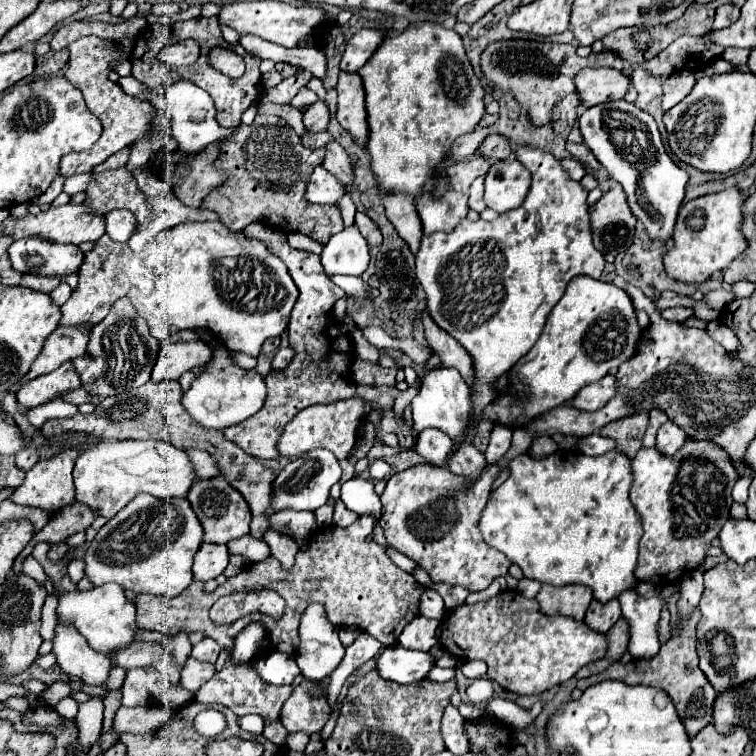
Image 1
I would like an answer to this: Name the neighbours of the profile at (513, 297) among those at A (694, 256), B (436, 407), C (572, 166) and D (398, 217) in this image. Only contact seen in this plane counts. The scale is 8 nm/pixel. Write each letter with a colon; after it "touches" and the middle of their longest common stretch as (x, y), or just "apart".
A: apart
B: touches (473, 403)
C: touches (567, 173)
D: touches (420, 244)

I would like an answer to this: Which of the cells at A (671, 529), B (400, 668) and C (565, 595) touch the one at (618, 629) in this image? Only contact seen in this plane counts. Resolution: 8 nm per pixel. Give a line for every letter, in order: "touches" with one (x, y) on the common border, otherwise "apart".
A: apart
B: apart
C: apart

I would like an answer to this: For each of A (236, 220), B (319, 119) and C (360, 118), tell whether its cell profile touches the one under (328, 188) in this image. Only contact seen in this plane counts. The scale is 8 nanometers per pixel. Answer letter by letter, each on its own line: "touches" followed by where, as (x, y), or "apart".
A: touches (306, 188)
B: apart
C: apart

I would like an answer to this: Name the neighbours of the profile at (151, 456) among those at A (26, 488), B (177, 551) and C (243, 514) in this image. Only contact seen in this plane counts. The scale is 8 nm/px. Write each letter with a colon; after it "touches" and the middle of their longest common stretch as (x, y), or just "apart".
A: touches (72, 472)
B: touches (150, 495)
C: touches (191, 487)

